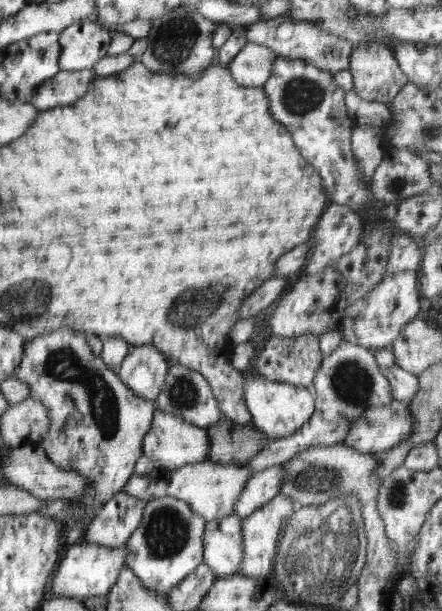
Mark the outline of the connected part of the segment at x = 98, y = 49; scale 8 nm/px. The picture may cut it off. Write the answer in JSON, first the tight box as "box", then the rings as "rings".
{"box":[59,20,110,72],"rings":[[[79,20],[72,23],[59,33],[61,46],[59,56],[60,71],[74,72],[76,70],[92,69],[100,59],[107,56],[110,41],[110,30],[106,25],[102,25],[96,20]]]}

